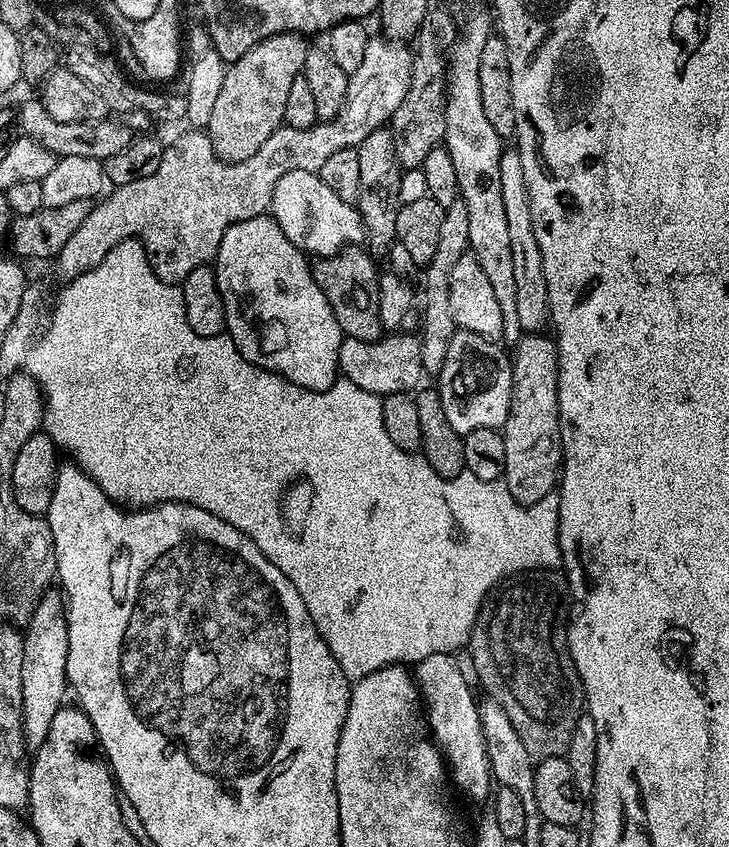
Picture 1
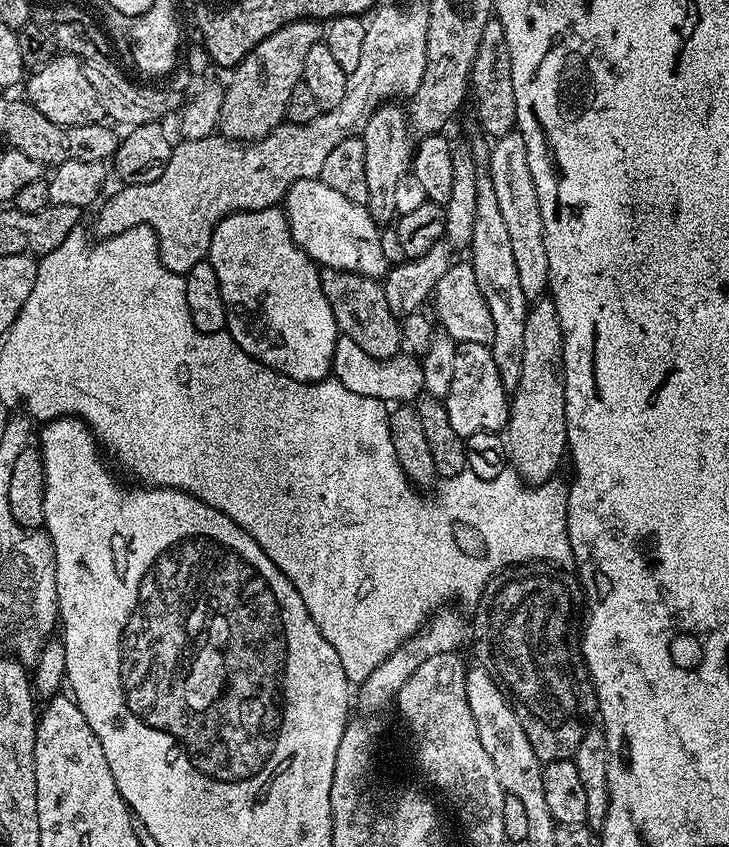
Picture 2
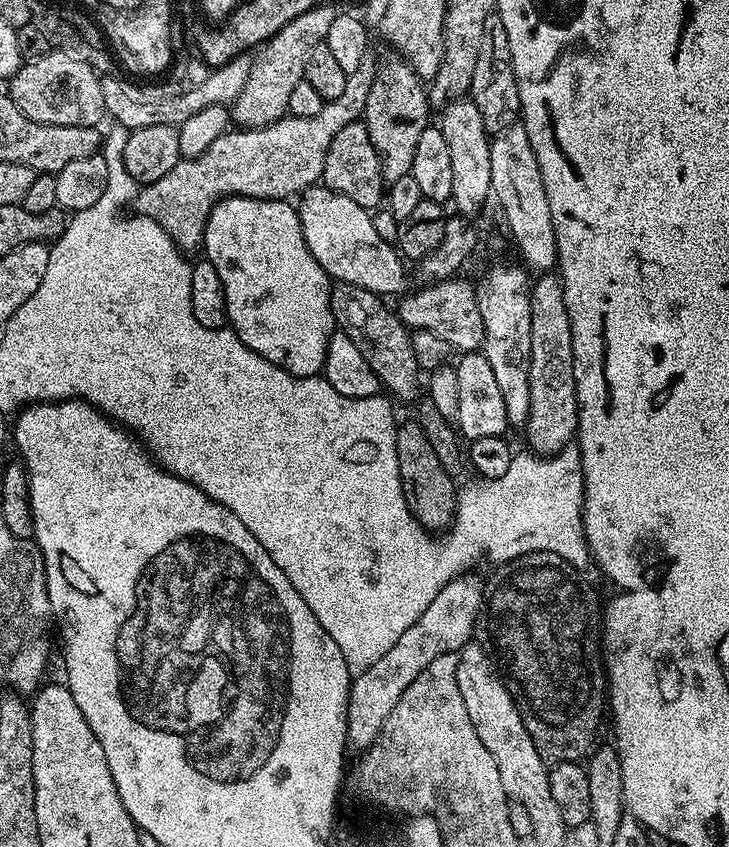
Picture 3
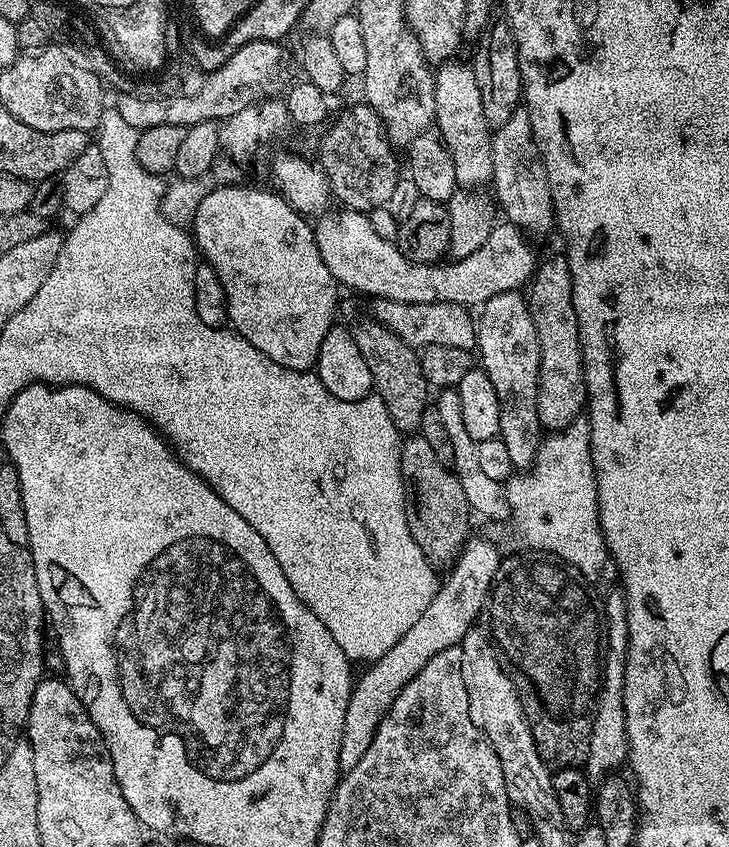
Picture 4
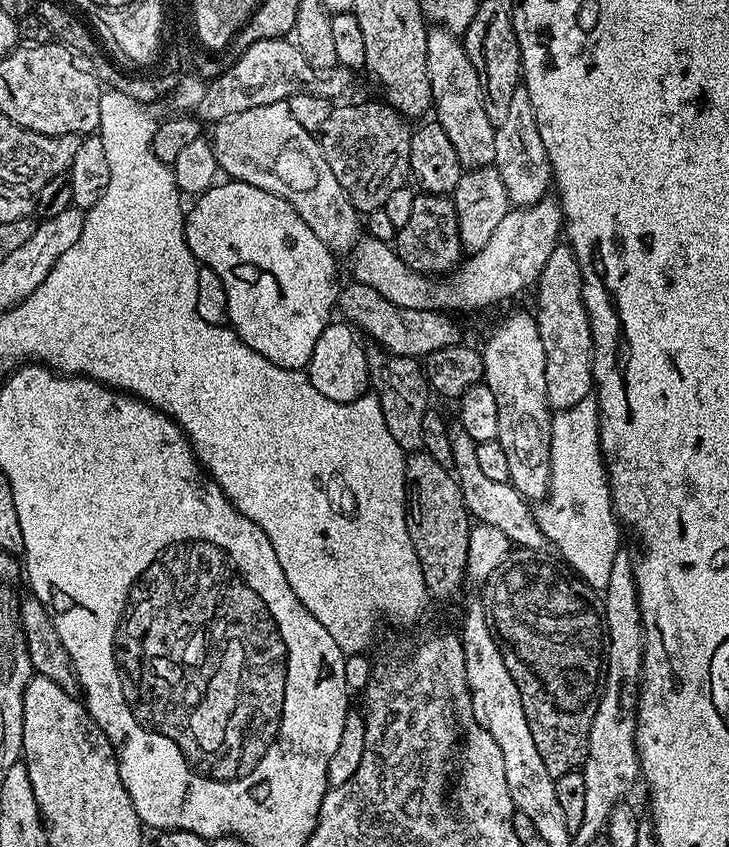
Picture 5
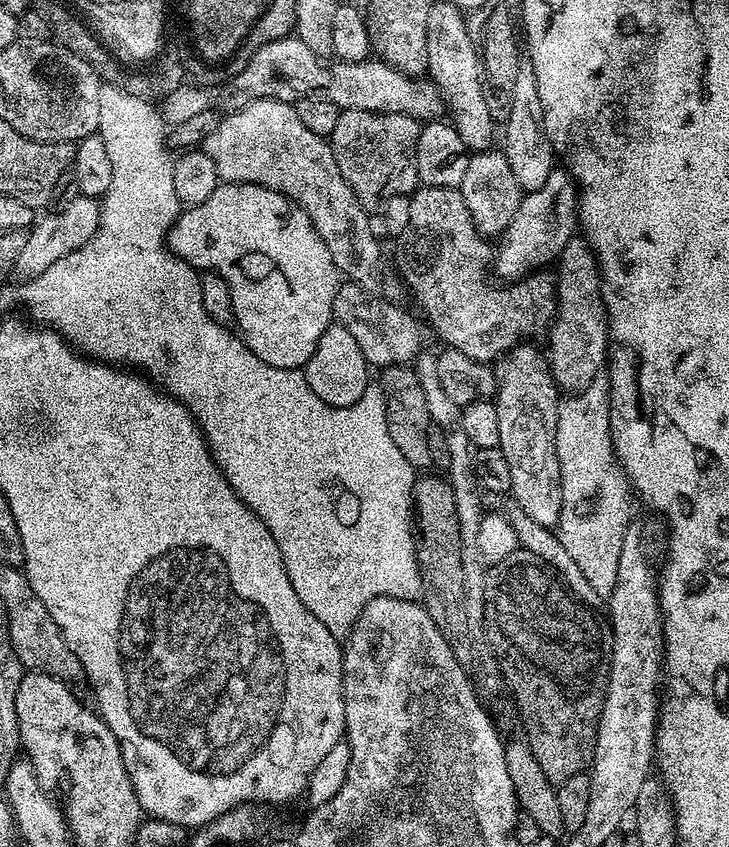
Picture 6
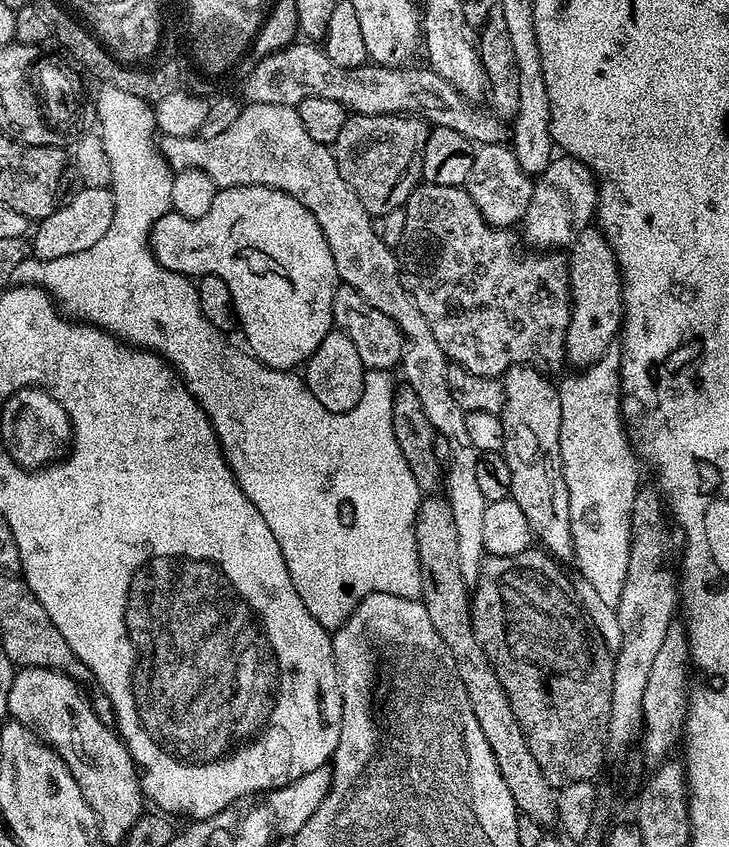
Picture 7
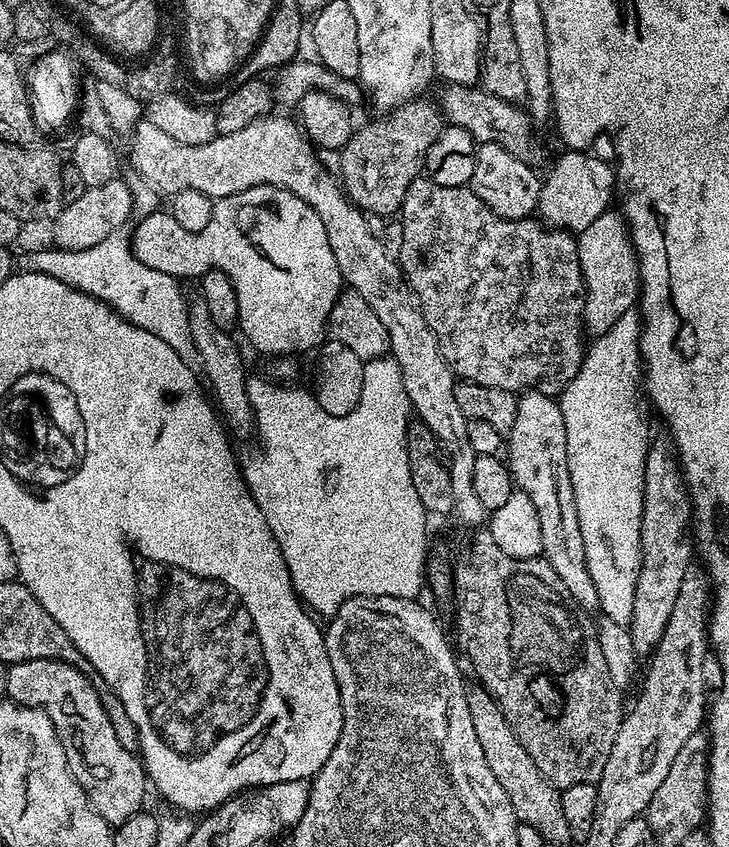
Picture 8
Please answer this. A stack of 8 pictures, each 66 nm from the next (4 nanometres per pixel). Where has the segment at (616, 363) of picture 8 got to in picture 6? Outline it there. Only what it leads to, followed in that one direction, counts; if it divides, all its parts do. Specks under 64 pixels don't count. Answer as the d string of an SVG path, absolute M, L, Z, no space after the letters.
M607 375L596 376L586 386L586 390L573 392L565 395L558 406L558 434L556 435L556 449L558 450L558 466L560 467L560 485L562 486L562 510L555 526L555 534L564 546L567 553L574 558L575 565L582 570L590 585L594 586L594 591L602 598L607 598L614 590L614 578L618 578L618 554L622 550L624 535L630 523L628 517L628 496L630 497L630 485L627 476L624 475L623 468L620 467L620 460L616 457L616 451L612 448L612 435L610 434L610 385Z

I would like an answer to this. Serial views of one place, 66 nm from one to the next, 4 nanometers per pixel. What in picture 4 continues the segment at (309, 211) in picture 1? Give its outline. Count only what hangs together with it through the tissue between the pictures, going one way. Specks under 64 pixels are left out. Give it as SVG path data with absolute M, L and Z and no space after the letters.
M340 210L337 216L328 215L321 215L314 224L322 262L334 274L337 285L345 284L356 292L365 292L368 298L390 298L407 304L450 302L472 310L498 294L523 289L531 281L538 263L538 255L528 245L529 237L524 229L507 222L497 223L490 238L470 258L419 264L403 256L395 243L368 221L371 219L365 213Z

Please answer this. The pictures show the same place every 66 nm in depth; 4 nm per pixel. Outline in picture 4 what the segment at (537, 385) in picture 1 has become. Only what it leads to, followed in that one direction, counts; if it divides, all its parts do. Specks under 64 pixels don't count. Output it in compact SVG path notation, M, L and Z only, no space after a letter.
M567 255L548 256L539 261L526 288L526 299L534 330L538 334L538 418L549 433L570 426L585 411L588 391L584 385L584 355L580 345L578 318L574 314L572 279Z

